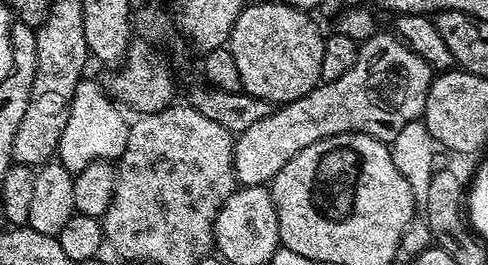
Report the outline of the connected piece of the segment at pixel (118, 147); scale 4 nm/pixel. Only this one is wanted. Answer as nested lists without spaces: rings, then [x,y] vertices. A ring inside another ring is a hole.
[[[84,77],[76,85],[76,93],[70,102],[68,125],[64,125],[64,133],[60,133],[58,142],[57,162],[64,169],[77,173],[88,169],[96,161],[105,159],[117,161],[121,159],[124,149],[128,145],[130,123],[122,116],[123,108],[96,80]]]

